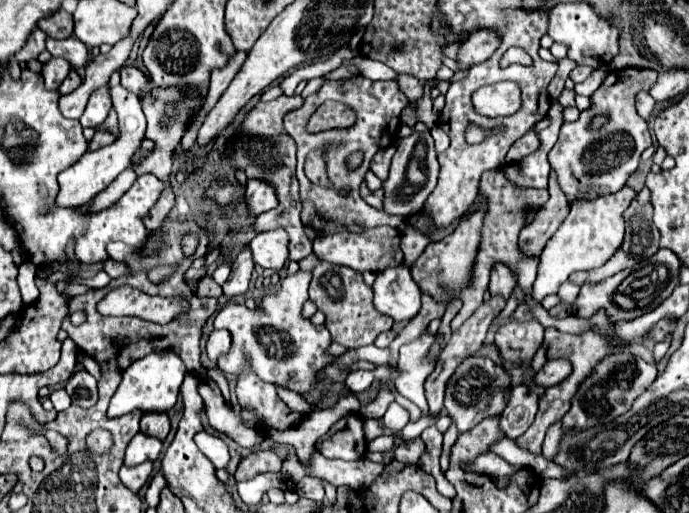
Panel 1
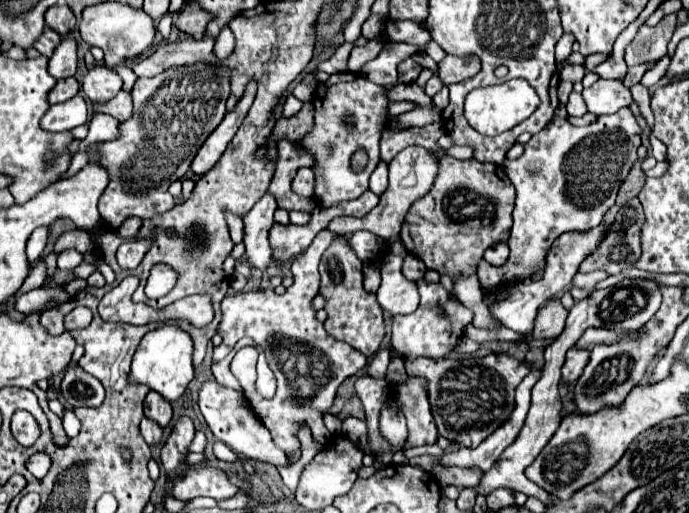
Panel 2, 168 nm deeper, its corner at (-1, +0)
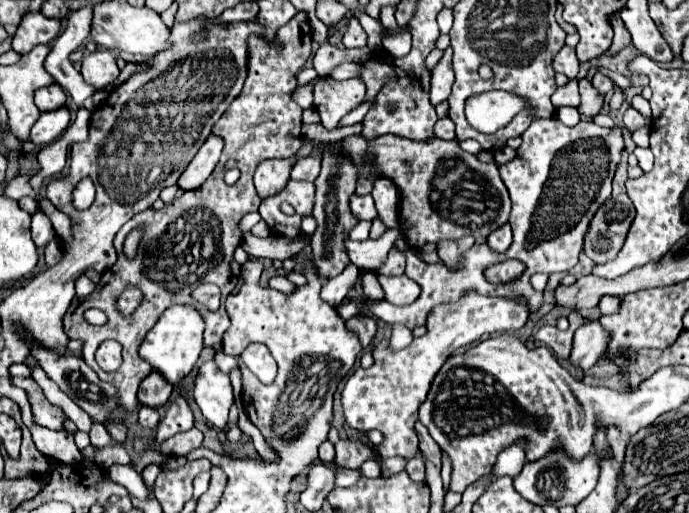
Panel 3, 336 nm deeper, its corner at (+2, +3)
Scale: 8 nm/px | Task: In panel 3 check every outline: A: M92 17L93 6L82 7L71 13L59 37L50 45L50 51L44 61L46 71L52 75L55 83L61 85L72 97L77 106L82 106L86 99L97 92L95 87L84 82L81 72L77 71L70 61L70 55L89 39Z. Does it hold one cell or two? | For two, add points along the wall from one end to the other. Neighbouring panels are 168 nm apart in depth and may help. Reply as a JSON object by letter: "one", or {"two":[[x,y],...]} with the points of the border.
{"A":"one"}

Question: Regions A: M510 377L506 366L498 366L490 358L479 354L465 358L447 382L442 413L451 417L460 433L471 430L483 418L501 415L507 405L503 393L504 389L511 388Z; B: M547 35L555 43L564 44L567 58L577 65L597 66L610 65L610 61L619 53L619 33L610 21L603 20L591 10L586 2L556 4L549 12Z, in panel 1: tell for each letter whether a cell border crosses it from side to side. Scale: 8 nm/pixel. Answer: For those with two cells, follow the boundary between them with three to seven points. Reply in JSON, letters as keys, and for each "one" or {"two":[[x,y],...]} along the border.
{"A":"one","B":"one"}

